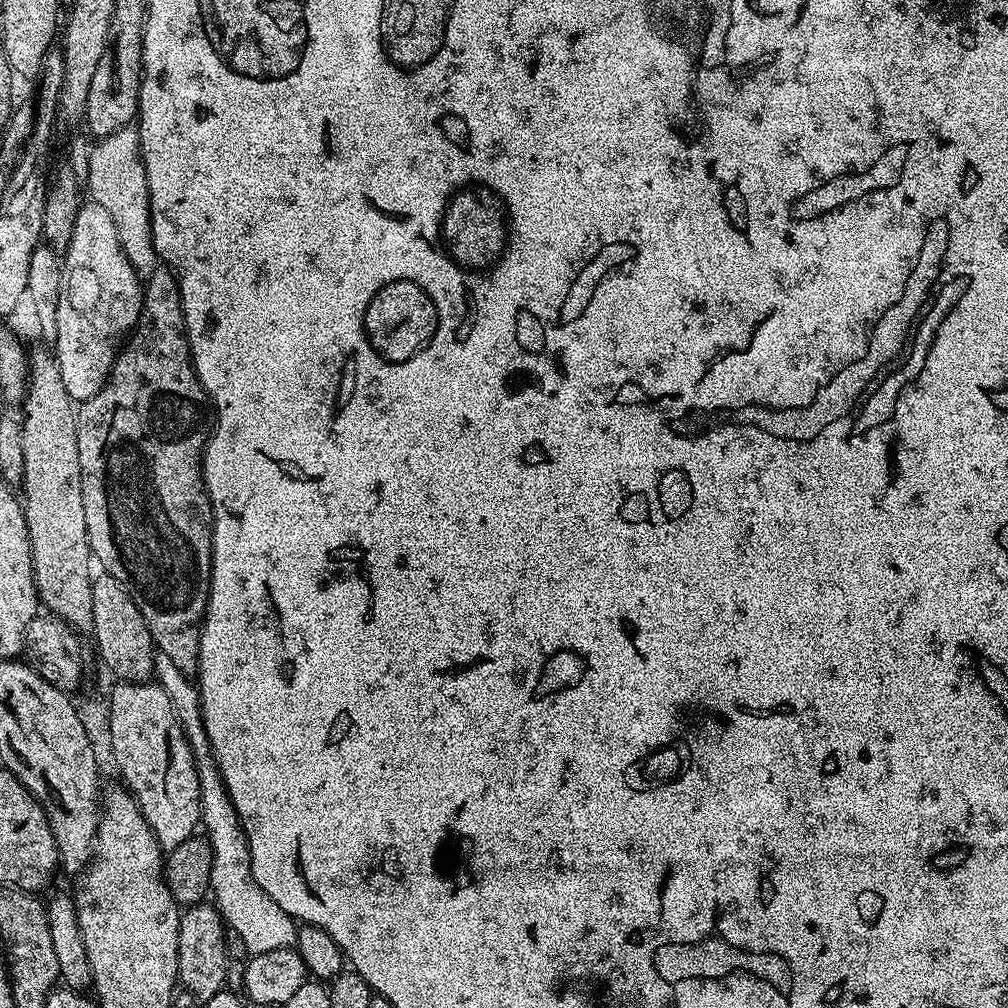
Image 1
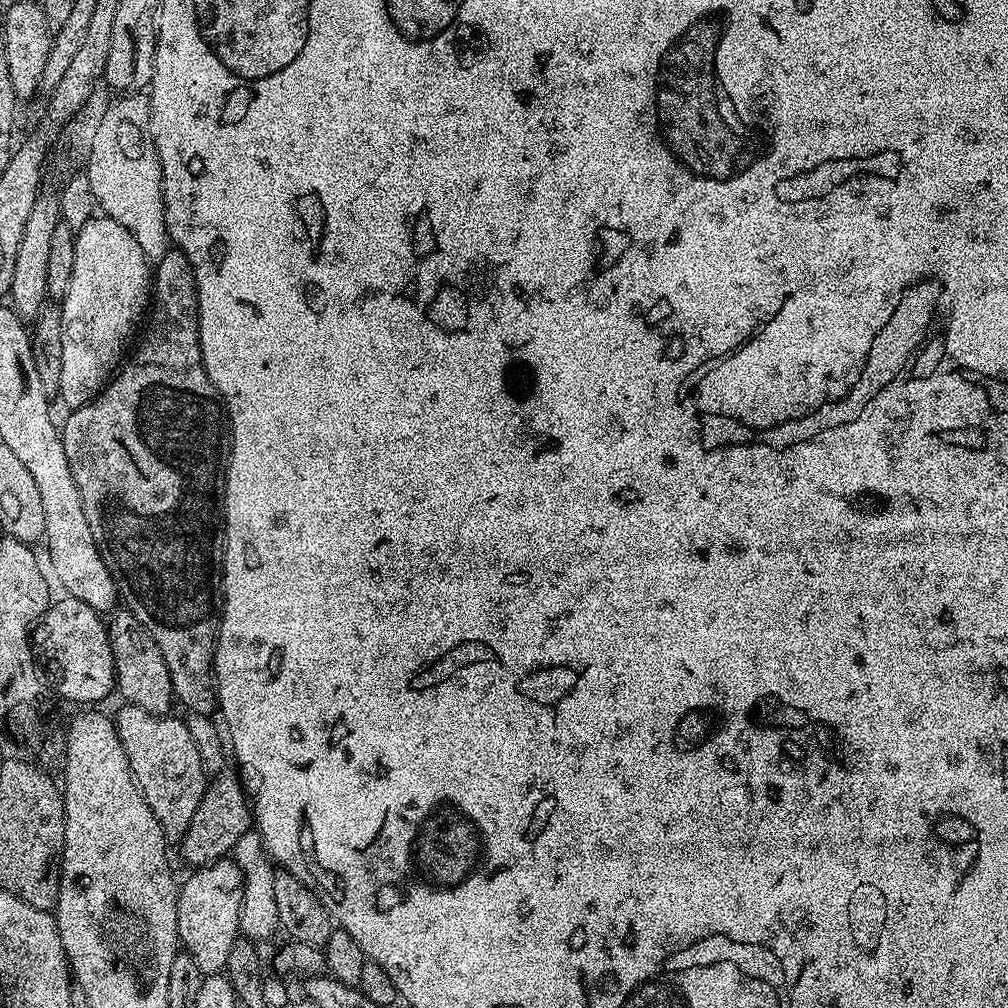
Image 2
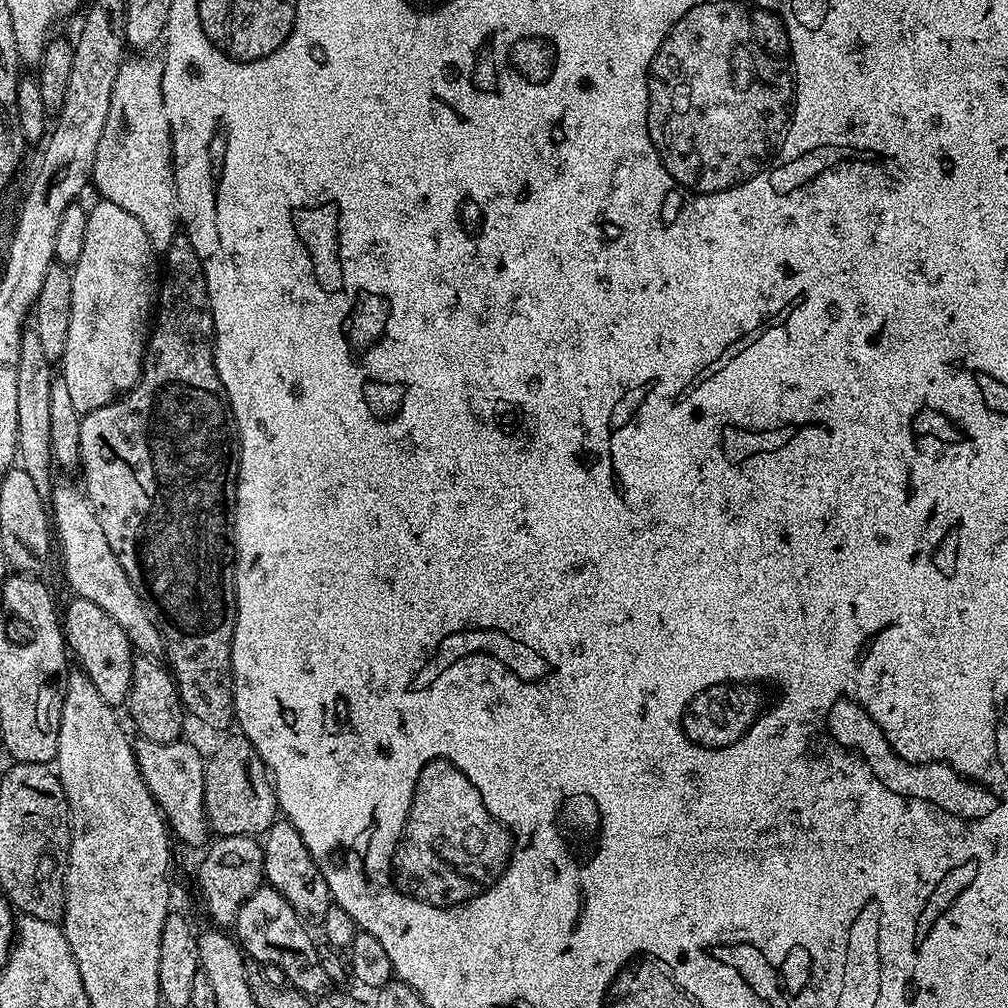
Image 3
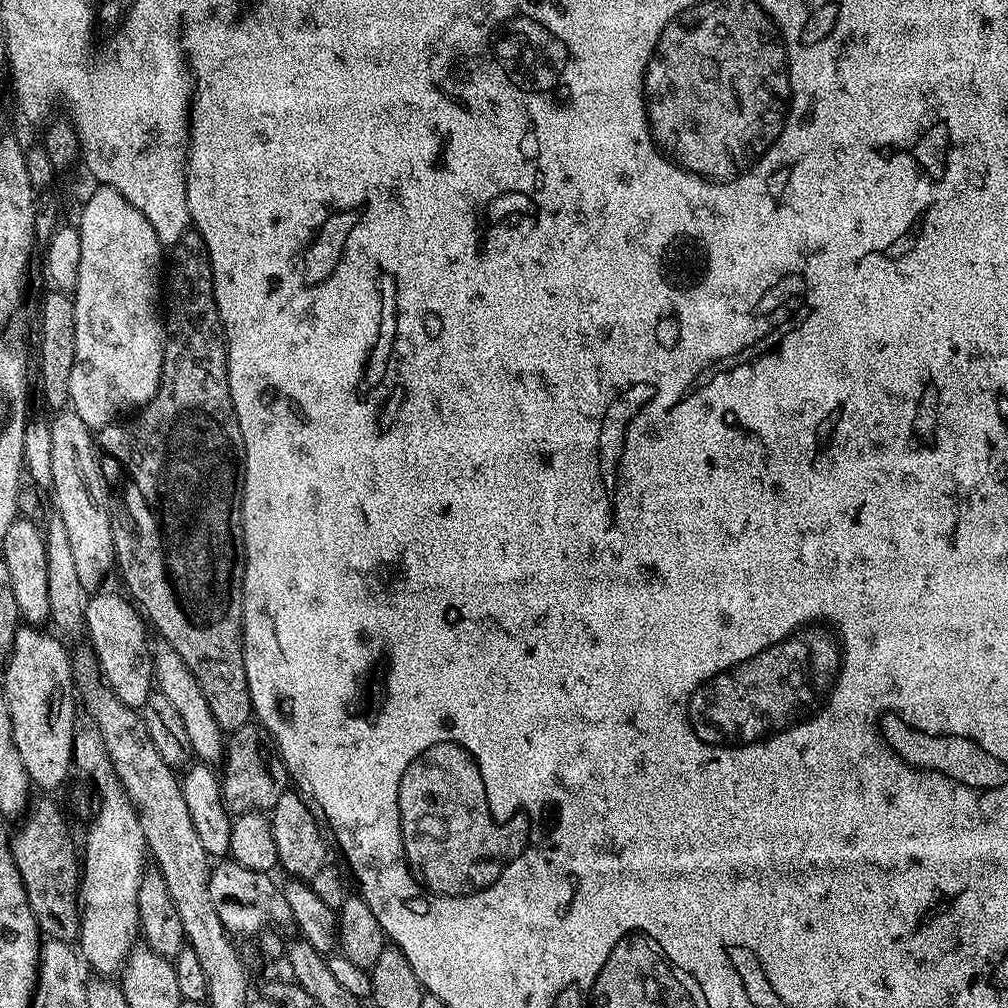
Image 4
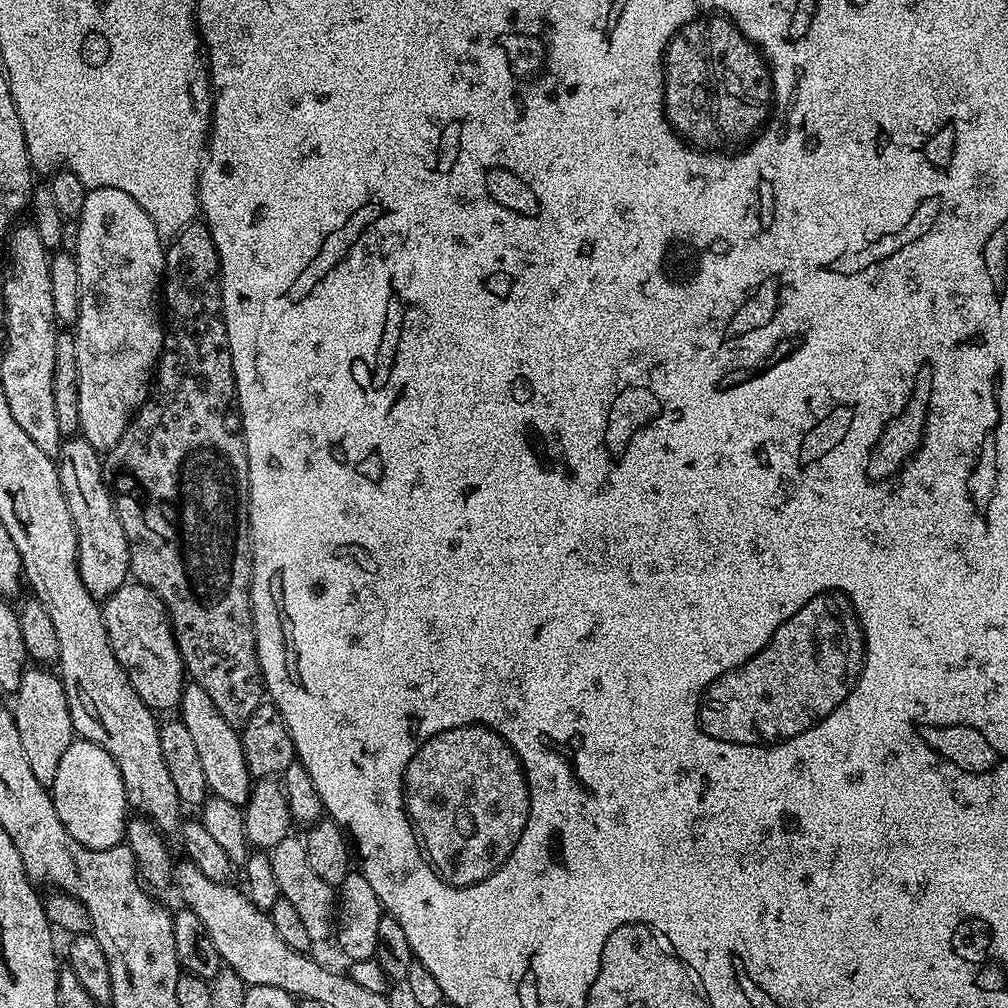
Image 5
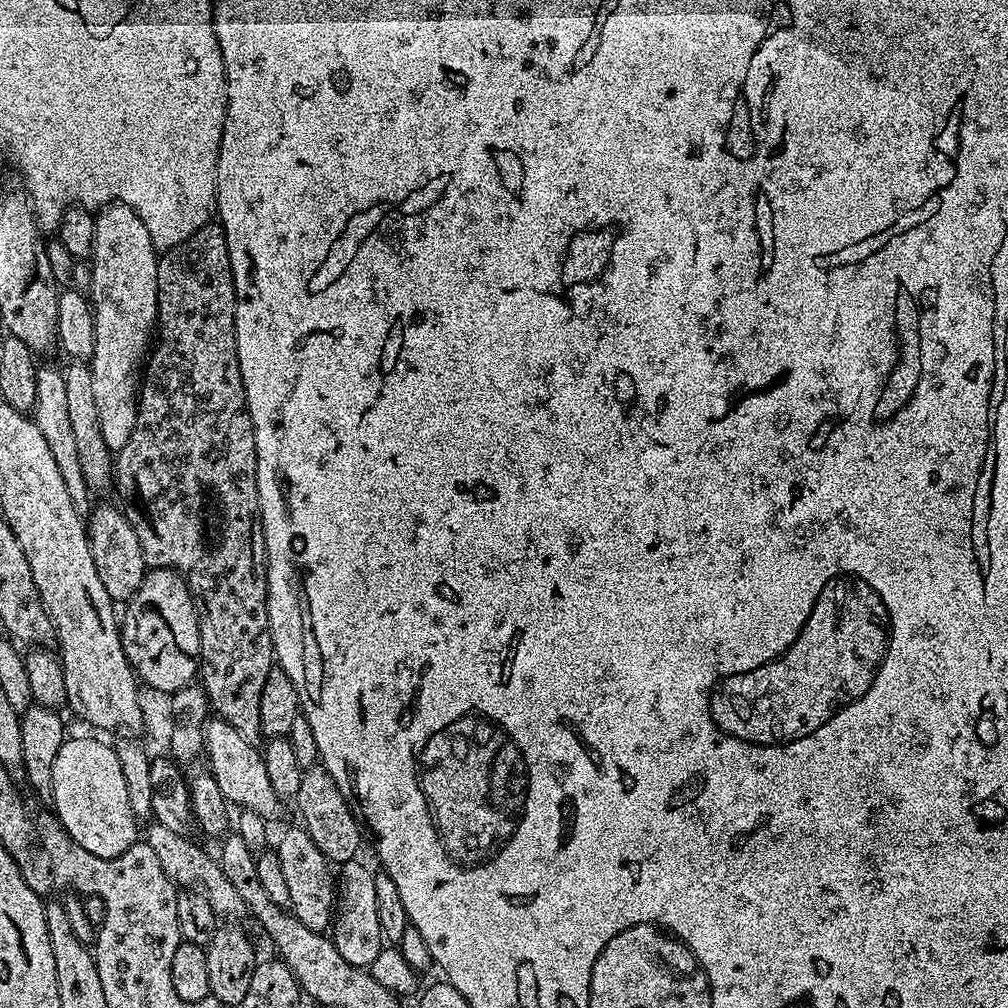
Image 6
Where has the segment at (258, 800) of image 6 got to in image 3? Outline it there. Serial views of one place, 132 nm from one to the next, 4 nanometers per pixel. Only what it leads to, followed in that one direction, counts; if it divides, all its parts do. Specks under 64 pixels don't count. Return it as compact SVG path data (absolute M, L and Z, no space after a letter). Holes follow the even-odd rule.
M57 479L52 486L50 497L50 524L58 541L58 556L64 563L64 580L73 588L75 595L86 602L94 602L101 610L106 610L130 638L133 649L142 656L165 655L164 635L152 620L148 607L134 590L126 570L118 562L114 550L110 550L110 536L102 530L97 509L80 493L76 484Z

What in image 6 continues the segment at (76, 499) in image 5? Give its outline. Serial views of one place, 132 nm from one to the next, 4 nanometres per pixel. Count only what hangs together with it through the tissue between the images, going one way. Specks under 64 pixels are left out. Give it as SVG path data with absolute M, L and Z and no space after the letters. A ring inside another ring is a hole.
M97 503L87 517L86 531L90 554L94 558L94 566L98 566L98 578L102 578L102 586L106 586L106 594L110 594L113 602L131 600L132 595L142 586L144 573L149 571L142 554L142 542L138 542L134 526L130 526L119 507Z

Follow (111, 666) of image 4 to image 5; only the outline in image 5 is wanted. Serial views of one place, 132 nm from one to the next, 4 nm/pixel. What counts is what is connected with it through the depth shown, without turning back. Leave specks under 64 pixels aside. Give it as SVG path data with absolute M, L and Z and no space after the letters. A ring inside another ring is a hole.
M129 582L103 601L102 607L108 645L114 650L114 658L118 658L138 698L157 713L175 709L184 693L186 669L163 602L145 584Z

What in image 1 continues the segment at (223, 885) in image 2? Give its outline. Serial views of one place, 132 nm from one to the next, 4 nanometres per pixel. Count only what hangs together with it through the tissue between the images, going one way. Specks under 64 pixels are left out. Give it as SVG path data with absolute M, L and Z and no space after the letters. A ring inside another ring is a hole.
M201 902L185 907L180 914L178 930L178 980L183 991L203 1002L214 998L225 987L228 956L225 948L226 925L211 903Z

